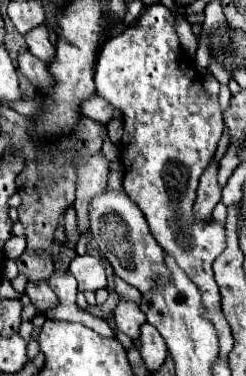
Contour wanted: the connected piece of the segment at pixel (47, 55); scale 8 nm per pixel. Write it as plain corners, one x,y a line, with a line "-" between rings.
38,25
38,27
30,29
24,39
26,39
28,51
30,51
32,55
36,55
38,59
42,59
44,63
50,63
50,61
52,61
54,47
52,47
52,43
48,41
48,29
46,29
46,25

